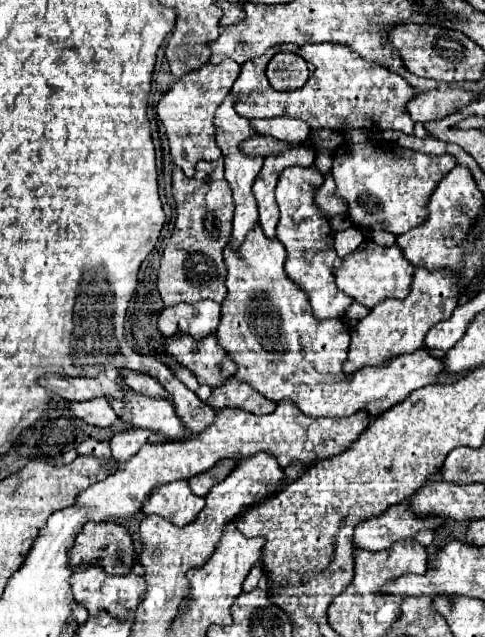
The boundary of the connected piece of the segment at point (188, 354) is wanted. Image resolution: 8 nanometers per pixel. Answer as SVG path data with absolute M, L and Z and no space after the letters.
M177 334L177 338L167 338L165 348L167 354L171 354L197 378L199 384L207 384L211 388L221 386L229 376L233 376L233 370L237 370L219 346L217 334L201 340Z

